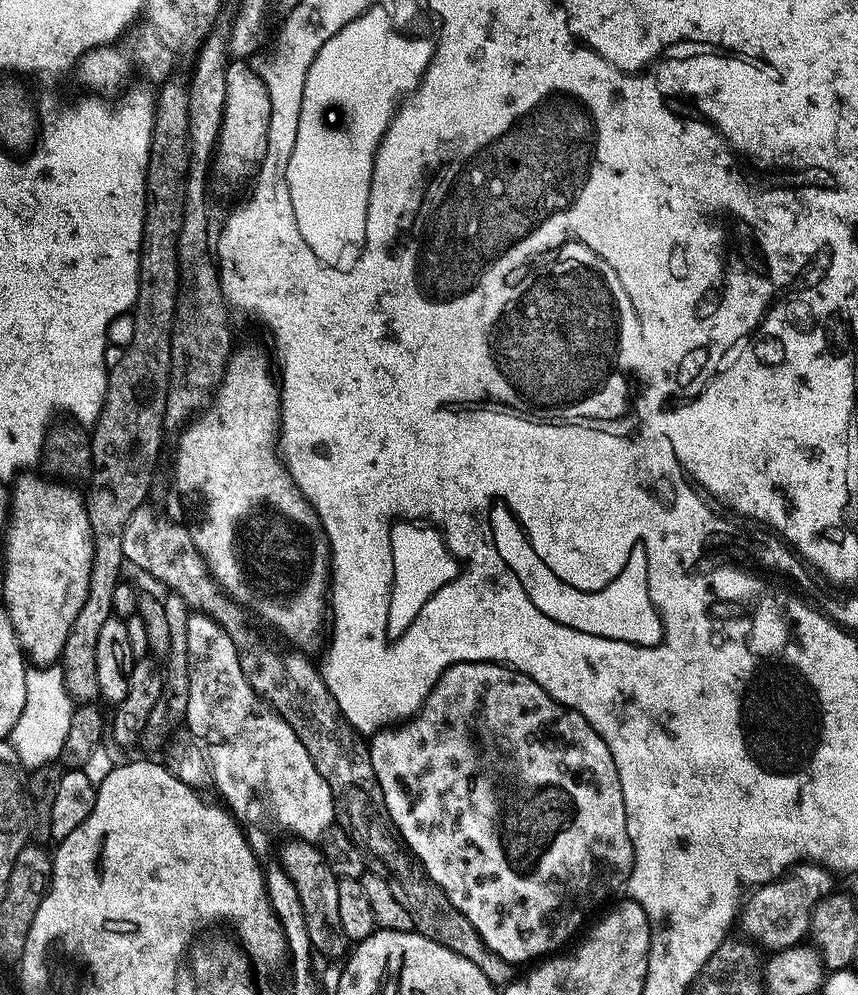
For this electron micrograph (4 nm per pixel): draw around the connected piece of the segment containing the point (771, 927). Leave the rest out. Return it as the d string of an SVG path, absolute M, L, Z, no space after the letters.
M801 862L795 865L790 874L771 880L769 884L759 885L743 901L738 913L738 928L740 924L741 930L749 936L747 939L757 940L752 942L761 949L779 950L797 947L803 941L800 939L803 936L805 939L809 935L810 918L816 905L833 895L832 879L833 873L815 862Z

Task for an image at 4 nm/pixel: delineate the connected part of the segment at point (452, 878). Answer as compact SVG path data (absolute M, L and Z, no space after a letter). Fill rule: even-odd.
M491 662L452 664L436 679L436 685L415 716L391 730L375 733L371 740L366 759L376 775L392 827L418 861L419 867L424 869L424 875L440 887L448 903L468 919L471 931L475 935L477 932L484 939L485 946L506 963L527 965L563 949L563 944L583 922L584 915L594 911L611 892L619 888L621 891L627 885L632 872L632 841L628 838L626 806L622 802L622 788L612 755L601 742L599 734L584 719L546 695L528 677L505 665Z

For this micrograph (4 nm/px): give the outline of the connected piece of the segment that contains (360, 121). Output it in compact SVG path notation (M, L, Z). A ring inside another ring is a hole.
M372 12L364 16L364 20L356 20L352 28L344 28L344 32L320 52L316 68L310 68L306 74L302 108L298 114L298 136L294 138L294 148L282 169L282 183L294 210L298 234L321 265L336 266L339 260L351 261L363 248L372 181L369 171L372 150L380 131L388 128L397 111L396 98L404 88L416 84L416 76L420 76L420 68L424 68L426 59L431 59L429 47L392 36L384 12Z

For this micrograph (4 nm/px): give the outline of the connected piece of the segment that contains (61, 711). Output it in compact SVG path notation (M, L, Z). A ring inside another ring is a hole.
M32 666L26 674L26 704L14 722L10 737L13 751L25 769L33 770L60 760L60 751L70 730L74 701L64 688L64 674L56 666Z

